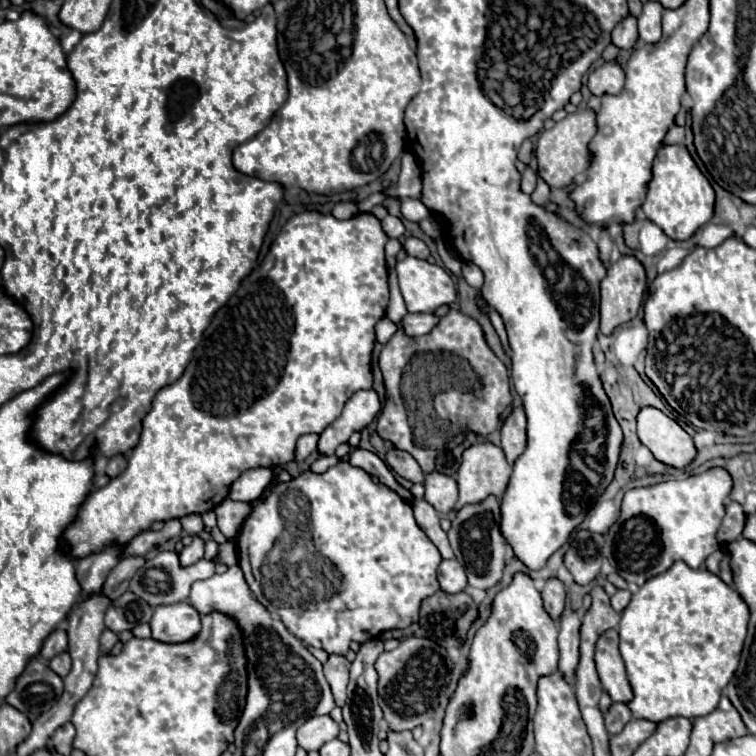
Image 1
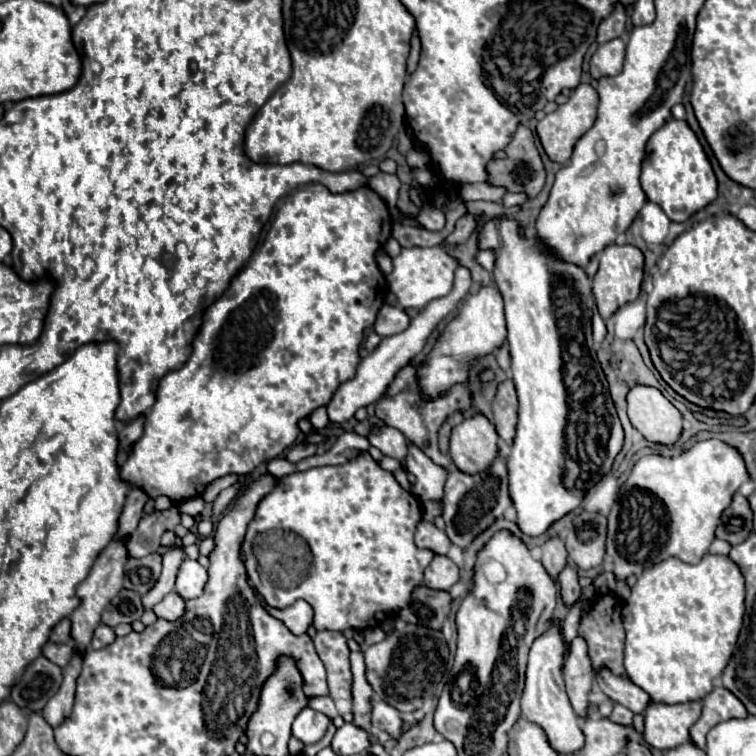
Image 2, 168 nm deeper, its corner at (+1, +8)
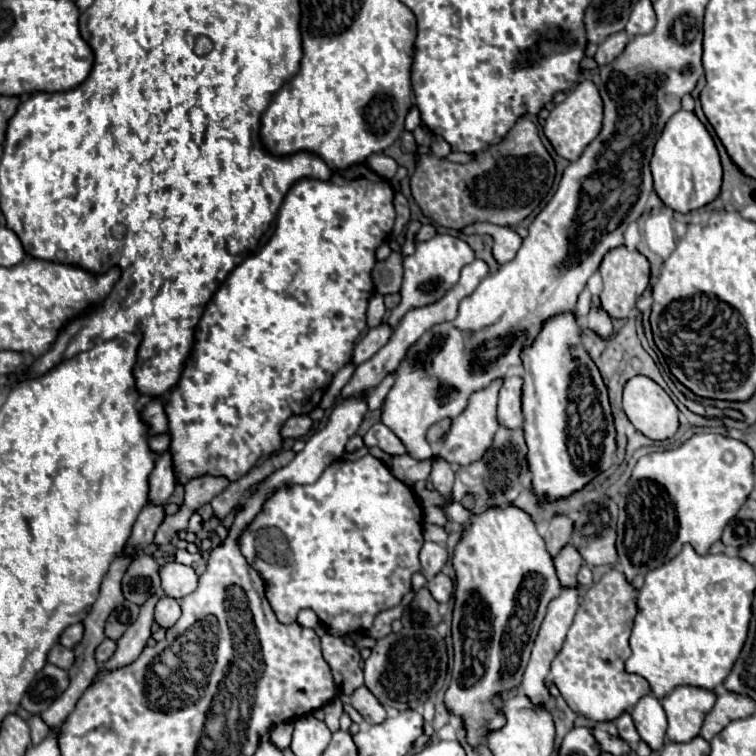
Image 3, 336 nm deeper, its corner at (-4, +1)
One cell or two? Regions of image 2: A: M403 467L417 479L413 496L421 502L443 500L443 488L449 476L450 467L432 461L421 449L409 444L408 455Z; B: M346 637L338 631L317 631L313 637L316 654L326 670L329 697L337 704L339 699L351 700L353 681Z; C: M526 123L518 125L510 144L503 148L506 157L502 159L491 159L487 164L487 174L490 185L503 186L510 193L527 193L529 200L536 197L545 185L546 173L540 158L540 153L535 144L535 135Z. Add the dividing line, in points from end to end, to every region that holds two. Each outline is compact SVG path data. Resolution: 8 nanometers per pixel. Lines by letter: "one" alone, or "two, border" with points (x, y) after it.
A: one
B: one
C: one

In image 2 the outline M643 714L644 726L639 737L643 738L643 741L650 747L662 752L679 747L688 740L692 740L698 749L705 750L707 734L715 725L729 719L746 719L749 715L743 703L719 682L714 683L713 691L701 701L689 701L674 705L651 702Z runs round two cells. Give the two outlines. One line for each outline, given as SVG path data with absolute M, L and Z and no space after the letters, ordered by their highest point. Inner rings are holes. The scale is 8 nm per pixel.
M716 682L713 691L701 700L700 718L689 729L690 740L698 749L705 750L707 734L715 725L729 719L746 719L749 713L743 703L723 684Z
M701 701L674 705L651 702L644 710L644 726L639 737L658 751L670 751L690 740L689 729L701 712Z

